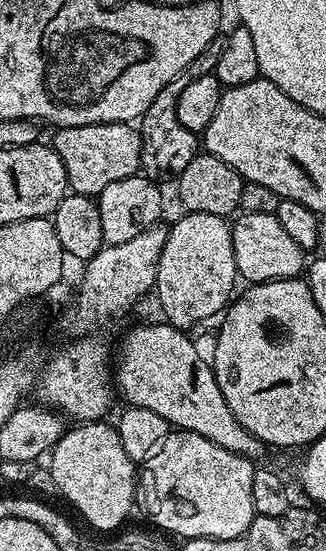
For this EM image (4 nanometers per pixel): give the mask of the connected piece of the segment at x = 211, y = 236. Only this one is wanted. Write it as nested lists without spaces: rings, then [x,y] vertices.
[[[187,212],[175,223],[170,223],[165,240],[165,248],[161,248],[161,260],[157,264],[157,280],[153,291],[159,297],[159,306],[163,309],[162,317],[170,325],[187,332],[190,326],[199,326],[211,317],[222,315],[226,311],[233,295],[236,293],[237,264],[233,260],[233,236],[231,222],[221,216],[213,216],[209,212]]]

